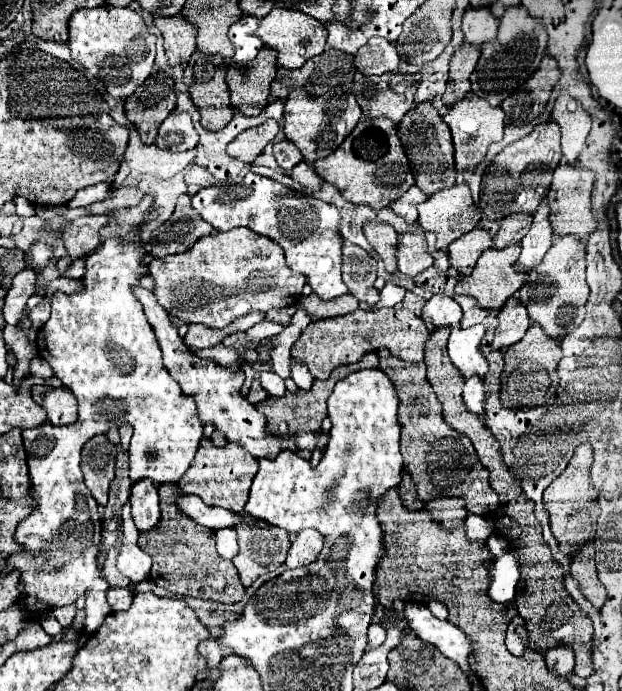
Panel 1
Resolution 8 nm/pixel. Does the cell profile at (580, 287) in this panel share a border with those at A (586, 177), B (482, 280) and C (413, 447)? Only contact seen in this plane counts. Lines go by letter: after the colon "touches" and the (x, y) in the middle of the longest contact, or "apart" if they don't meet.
A: touches (571, 236)
B: touches (523, 282)
C: apart

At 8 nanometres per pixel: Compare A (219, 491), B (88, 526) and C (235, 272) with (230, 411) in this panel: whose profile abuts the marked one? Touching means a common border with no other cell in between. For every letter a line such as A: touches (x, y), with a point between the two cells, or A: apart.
A: touches (243, 449)
B: touches (162, 355)
C: touches (160, 304)

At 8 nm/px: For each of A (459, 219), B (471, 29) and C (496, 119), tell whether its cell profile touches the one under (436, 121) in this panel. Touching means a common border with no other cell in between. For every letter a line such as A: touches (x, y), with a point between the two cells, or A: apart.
A: touches (442, 188)
B: apart
C: touches (451, 142)

